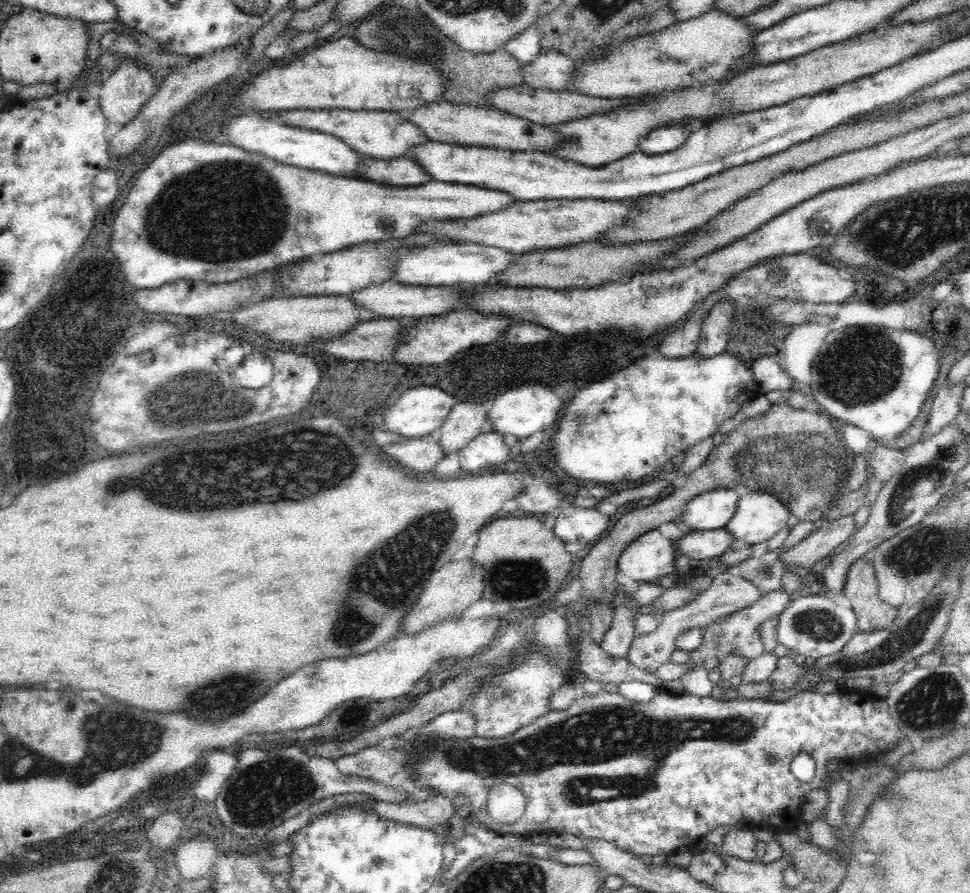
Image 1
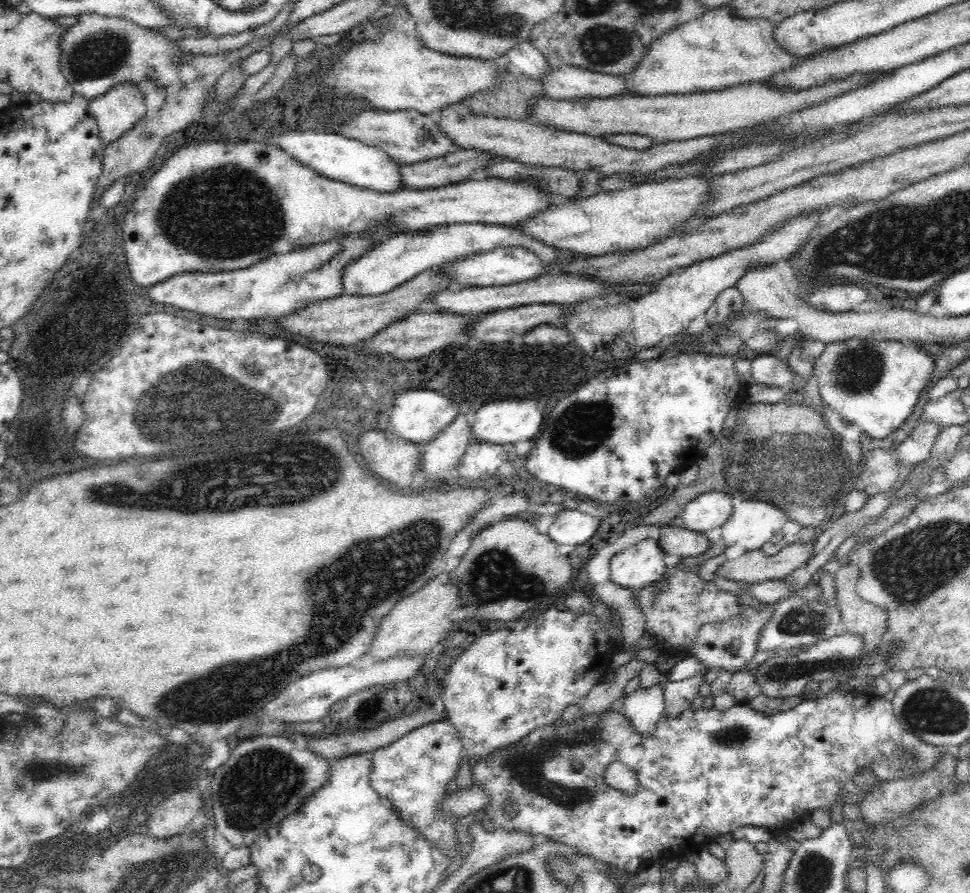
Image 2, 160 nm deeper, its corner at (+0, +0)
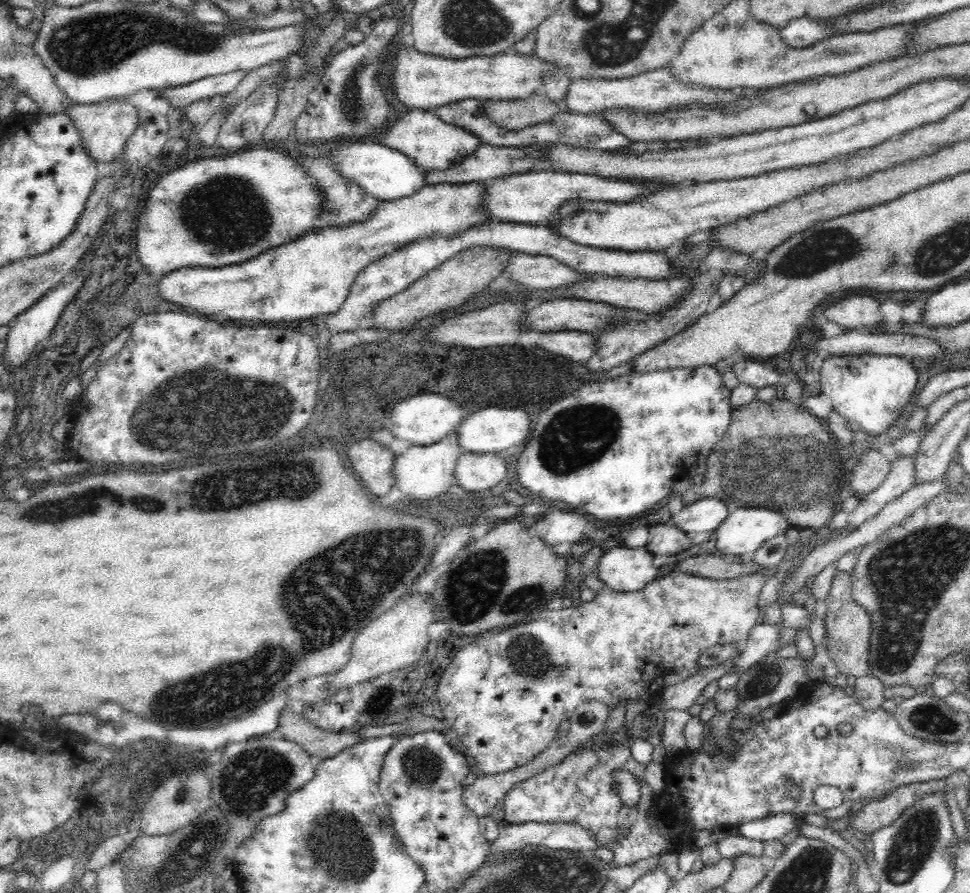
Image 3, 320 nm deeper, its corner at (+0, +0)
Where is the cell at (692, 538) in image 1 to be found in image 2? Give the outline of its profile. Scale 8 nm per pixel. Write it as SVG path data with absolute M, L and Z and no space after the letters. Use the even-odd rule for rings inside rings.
M674 522L661 527L657 543L664 554L692 557L703 554L710 547L705 533L697 533Z

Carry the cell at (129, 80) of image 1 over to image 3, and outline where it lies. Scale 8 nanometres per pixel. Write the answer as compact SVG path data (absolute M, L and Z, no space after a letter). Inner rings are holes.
M101 103L70 105L66 110L66 115L72 119L74 127L80 133L80 143L92 161L113 162L122 152L127 140L137 127L138 117L134 106L121 103L112 103L105 106Z

